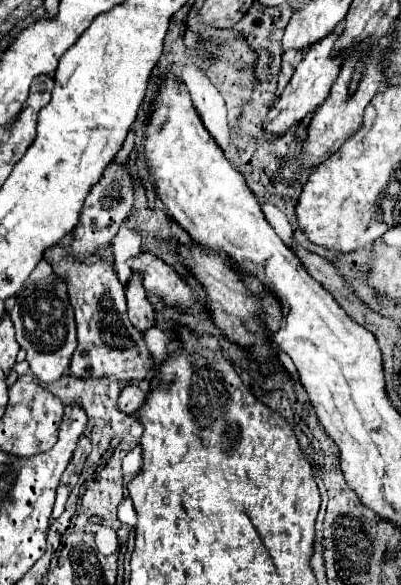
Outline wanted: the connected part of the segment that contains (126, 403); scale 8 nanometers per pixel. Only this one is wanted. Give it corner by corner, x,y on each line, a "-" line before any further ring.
127,385
121,393
119,393
119,399
117,399
117,407
119,411
127,413
127,415
133,415
145,401
145,393
135,387
135,385

